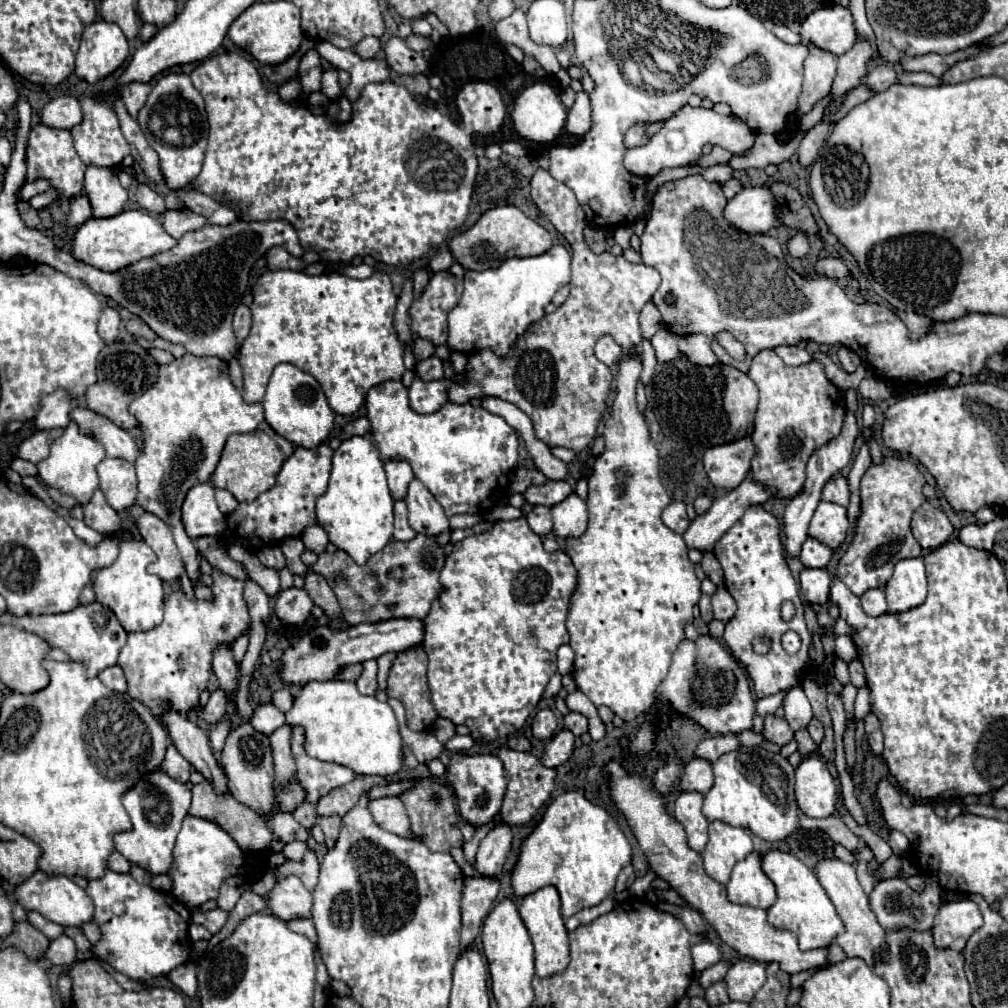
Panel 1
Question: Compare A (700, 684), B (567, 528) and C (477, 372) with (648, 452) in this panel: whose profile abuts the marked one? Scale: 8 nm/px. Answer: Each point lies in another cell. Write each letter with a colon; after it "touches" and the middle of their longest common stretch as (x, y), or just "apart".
A: touches (668, 669)
B: touches (586, 526)
C: touches (606, 415)

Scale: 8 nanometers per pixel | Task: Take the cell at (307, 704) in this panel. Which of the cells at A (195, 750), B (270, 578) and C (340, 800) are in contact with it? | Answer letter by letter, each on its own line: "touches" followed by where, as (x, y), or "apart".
A: apart
B: apart
C: touches (374, 775)

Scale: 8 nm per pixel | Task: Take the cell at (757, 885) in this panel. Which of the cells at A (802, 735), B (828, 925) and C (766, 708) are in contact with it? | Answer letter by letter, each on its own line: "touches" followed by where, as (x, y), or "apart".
A: apart
B: touches (768, 879)
C: apart

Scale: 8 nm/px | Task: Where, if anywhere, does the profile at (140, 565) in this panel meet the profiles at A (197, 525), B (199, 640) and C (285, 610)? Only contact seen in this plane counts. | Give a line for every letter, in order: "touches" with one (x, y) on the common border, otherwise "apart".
A: apart
B: touches (157, 625)
C: apart

